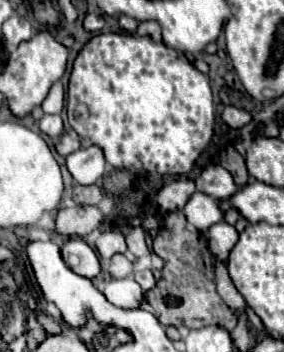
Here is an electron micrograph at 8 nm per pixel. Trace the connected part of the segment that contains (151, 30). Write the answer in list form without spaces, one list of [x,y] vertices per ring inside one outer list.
[[[143,21],[143,23],[139,23],[137,35],[149,35],[151,39],[155,39],[159,43],[161,41],[161,25],[157,21]]]

